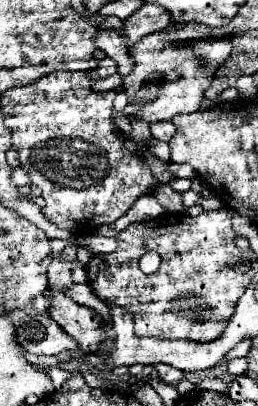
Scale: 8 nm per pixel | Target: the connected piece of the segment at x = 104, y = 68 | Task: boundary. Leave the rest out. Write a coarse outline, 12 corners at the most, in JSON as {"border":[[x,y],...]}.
{"border":[[111,58],[99,60],[91,72],[91,80],[107,78],[117,72]]}

